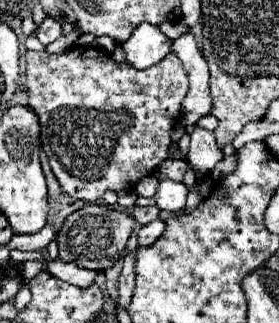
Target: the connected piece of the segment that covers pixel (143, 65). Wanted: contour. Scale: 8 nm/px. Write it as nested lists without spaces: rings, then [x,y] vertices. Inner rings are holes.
[[[150,23],[136,27],[132,37],[122,43],[122,49],[126,53],[126,61],[134,69],[148,69],[160,63],[160,59],[164,59],[172,51],[170,39],[160,31],[160,27]]]

